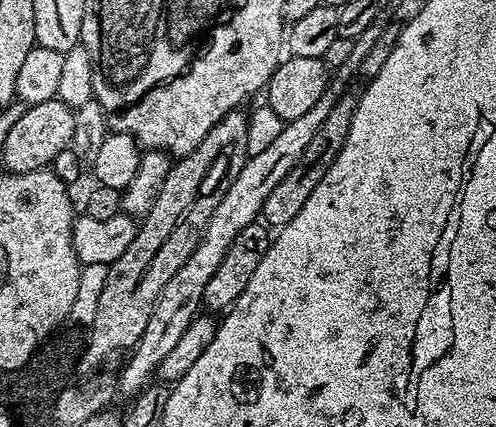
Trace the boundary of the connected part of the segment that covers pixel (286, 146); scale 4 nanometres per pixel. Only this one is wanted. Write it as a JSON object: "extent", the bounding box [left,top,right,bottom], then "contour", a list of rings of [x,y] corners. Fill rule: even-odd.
{"extent":[115,74,349,397],"contour":[[[331,74],[322,97],[318,97],[317,104],[310,109],[310,113],[304,113],[301,117],[285,122],[282,132],[278,133],[273,144],[262,149],[261,153],[249,156],[238,177],[224,191],[218,208],[205,229],[204,237],[196,245],[194,253],[188,257],[178,273],[175,273],[174,277],[163,286],[162,293],[158,294],[157,303],[154,305],[146,329],[143,330],[139,341],[131,348],[132,357],[125,363],[121,373],[115,376],[115,394],[117,396],[135,397],[149,386],[153,380],[152,375],[154,377],[159,370],[166,353],[170,353],[170,349],[174,349],[174,345],[178,345],[182,333],[186,333],[186,329],[201,310],[206,285],[210,281],[210,277],[214,277],[218,265],[222,263],[222,257],[226,255],[226,250],[246,225],[255,222],[261,216],[266,198],[286,177],[286,174],[294,169],[299,157],[302,157],[302,153],[306,151],[306,146],[310,145],[314,135],[326,121],[327,114],[334,109],[334,105],[341,97],[347,94],[349,87],[349,83],[340,83],[340,87],[336,87],[336,74]]]}

